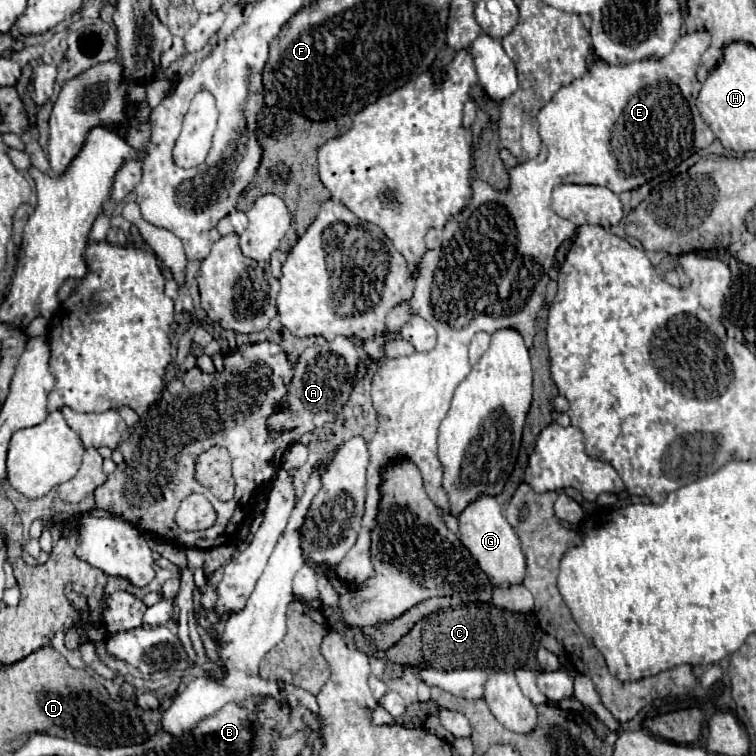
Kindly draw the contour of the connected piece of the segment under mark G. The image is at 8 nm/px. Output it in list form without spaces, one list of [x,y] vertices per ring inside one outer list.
[[[482,495],[478,501],[468,505],[464,513],[458,517],[460,541],[472,553],[478,567],[492,579],[494,587],[502,585],[522,585],[526,579],[526,557],[520,547],[520,539],[504,519],[500,511],[500,503],[494,497]]]

